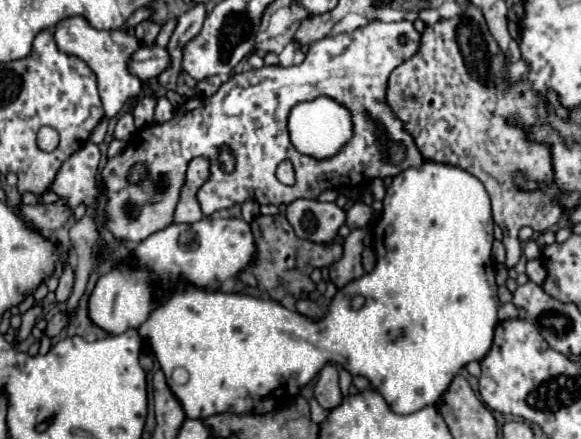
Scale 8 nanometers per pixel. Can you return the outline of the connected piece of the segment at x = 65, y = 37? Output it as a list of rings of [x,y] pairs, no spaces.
[[[68,17],[56,25],[54,39],[56,39],[56,45],[60,51],[80,57],[96,73],[100,99],[102,99],[108,119],[116,117],[130,97],[142,95],[142,81],[128,71],[128,61],[130,61],[132,53],[136,53],[140,49],[140,41],[134,35],[128,35],[124,29],[98,31],[84,17]]]

